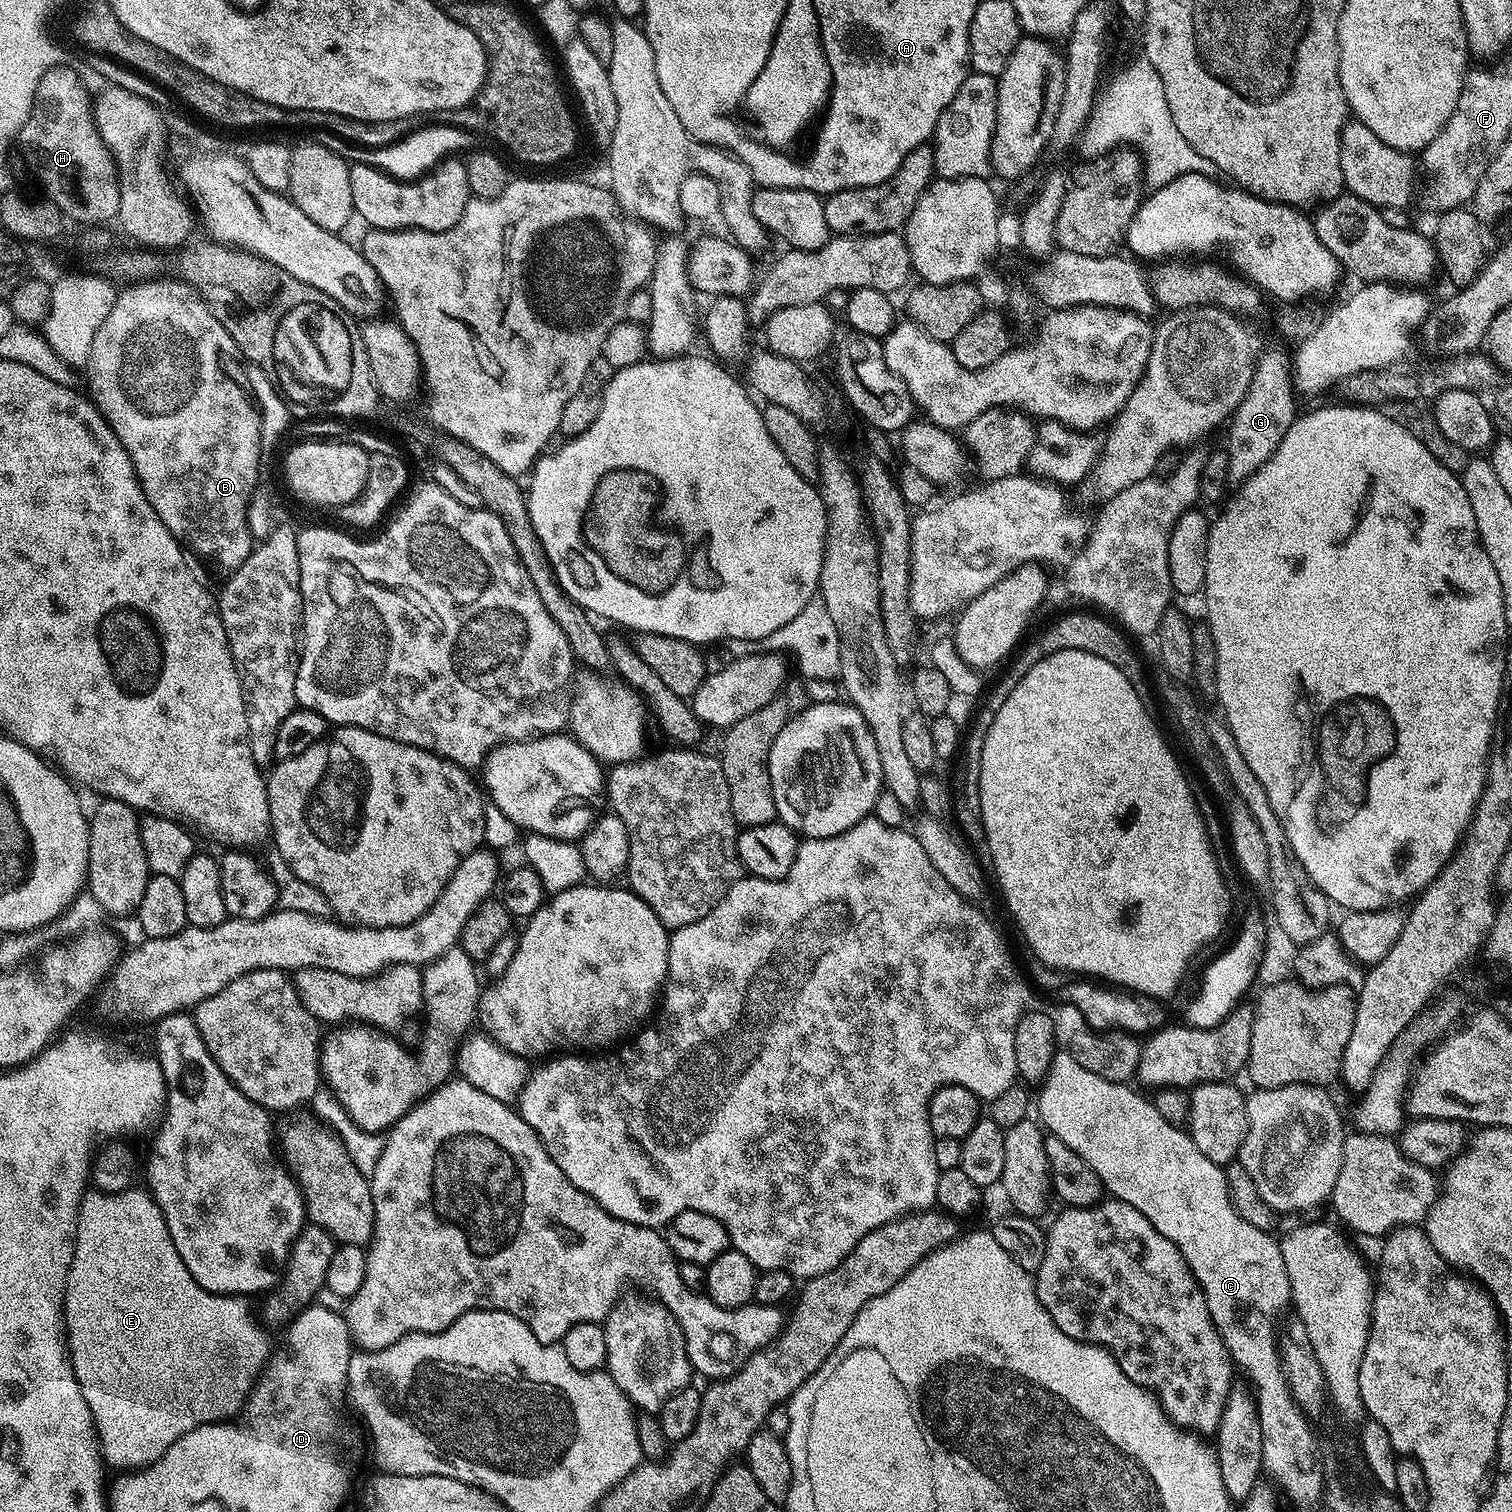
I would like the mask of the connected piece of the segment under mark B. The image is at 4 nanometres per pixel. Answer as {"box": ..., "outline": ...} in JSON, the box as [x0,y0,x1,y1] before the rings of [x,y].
{"box":[86,278,262,570],"outline":[[[157,278],[145,280],[139,284],[129,284],[117,295],[114,310],[110,310],[110,314],[106,314],[106,322],[102,322],[102,326],[98,326],[98,334],[94,334],[94,342],[90,346],[86,365],[86,373],[88,372],[86,392],[128,452],[136,471],[136,477],[140,480],[140,485],[150,506],[154,506],[158,518],[162,518],[162,522],[168,527],[170,534],[174,534],[185,549],[193,548],[198,555],[205,556],[206,559],[213,560],[216,564],[221,564],[225,570],[231,570],[242,566],[242,562],[246,562],[246,558],[252,553],[254,547],[254,537],[248,528],[248,503],[252,501],[253,495],[257,491],[256,479],[260,476],[260,455],[262,455],[260,413],[242,384],[242,389],[240,389],[239,382],[224,369],[224,356],[235,357],[237,355],[236,343],[234,338],[230,338],[226,326],[222,326],[222,322],[218,322],[218,318],[214,318],[214,314],[208,309],[208,303],[201,298],[199,292],[191,284],[180,278],[168,279]]]}

